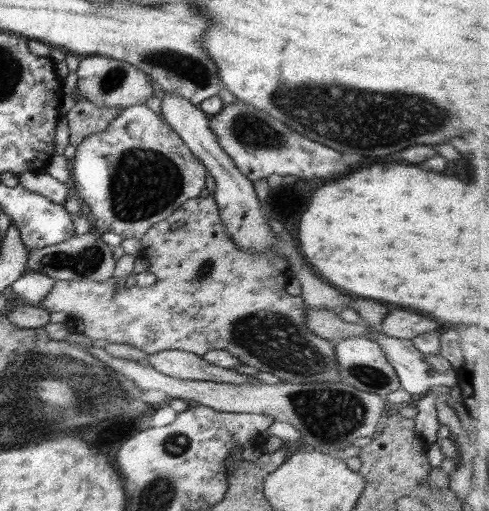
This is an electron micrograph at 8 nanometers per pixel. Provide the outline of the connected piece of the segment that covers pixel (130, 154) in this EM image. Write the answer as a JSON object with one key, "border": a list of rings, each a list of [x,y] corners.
{"border":[[[146,104],[124,108],[104,130],[87,135],[77,147],[71,160],[71,179],[69,186],[83,197],[90,209],[90,217],[97,232],[113,232],[124,241],[140,240],[151,225],[165,220],[186,200],[194,199],[206,187],[208,169],[186,147],[182,138],[165,122],[159,112]]]}

